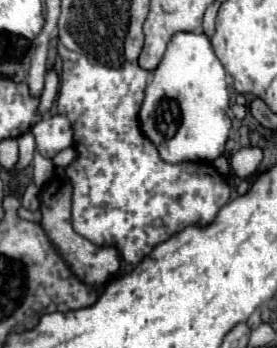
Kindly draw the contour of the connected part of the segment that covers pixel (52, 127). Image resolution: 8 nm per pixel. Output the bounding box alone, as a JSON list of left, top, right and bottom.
[33,116,73,158]

